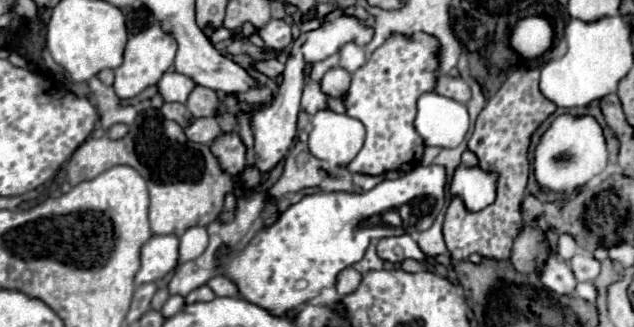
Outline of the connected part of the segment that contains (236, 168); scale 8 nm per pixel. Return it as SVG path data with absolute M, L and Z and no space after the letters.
M235 130L227 132L227 134L221 132L209 144L209 150L215 154L221 170L231 174L231 176L239 176L247 166L247 162L245 162L245 144L243 144L243 140L239 138L239 134Z

